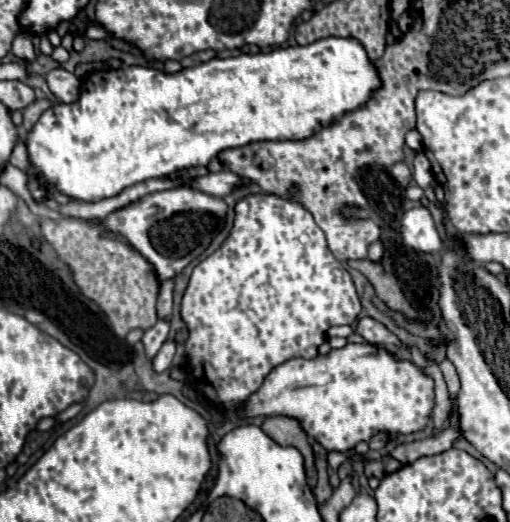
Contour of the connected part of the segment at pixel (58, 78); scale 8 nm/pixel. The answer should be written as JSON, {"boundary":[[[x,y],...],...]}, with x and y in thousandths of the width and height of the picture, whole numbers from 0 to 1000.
{"boundary":[[[110,130],[102,138],[90,142],[90,157],[102,172],[102,180],[118,192],[118,195],[145,195],[153,184],[157,184],[157,153],[125,134],[125,130]]]}

